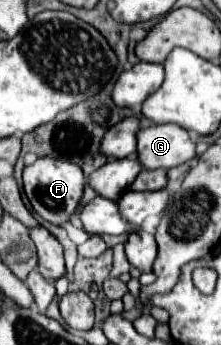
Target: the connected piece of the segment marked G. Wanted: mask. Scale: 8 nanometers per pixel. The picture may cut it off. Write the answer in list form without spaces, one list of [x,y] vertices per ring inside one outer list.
[[[146,125],[138,131],[138,161],[144,169],[170,169],[196,157],[196,141],[178,125]]]

